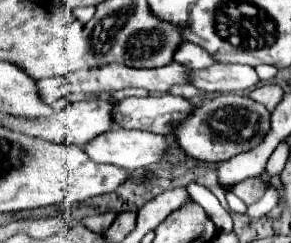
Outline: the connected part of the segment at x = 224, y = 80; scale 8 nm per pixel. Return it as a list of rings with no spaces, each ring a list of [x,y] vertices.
[[[215,64],[205,70],[195,70],[191,76],[191,84],[211,94],[227,94],[255,88],[259,84],[259,76],[253,66]]]

